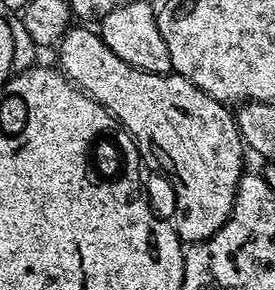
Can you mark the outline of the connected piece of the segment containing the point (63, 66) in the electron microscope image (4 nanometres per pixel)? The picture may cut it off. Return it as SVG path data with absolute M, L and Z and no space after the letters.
M76 27L69 28L58 46L58 52L60 52L60 62L58 62L58 65L64 76L67 77L77 89L81 89L81 91L87 93L89 97L96 100L96 102L116 120L117 125L121 125L122 128L125 129L132 137L137 151L140 152L141 162L143 162L147 168L149 165L152 169L161 169L161 171L168 176L168 181L172 184L173 191L176 192L176 221L174 220L174 228L181 242L195 243L197 241L206 241L208 238L213 237L213 235L223 227L226 223L226 219L230 215L232 204L236 198L236 188L246 169L246 166L244 166L246 146L244 142L240 140L240 128L236 125L233 110L229 108L225 102L214 99L209 93L204 93L197 85L190 83L184 77L179 77L177 73L147 73L146 71L138 71L134 67L130 67L130 63L122 63L122 59L118 59L118 55L114 55L114 51L110 51L110 47L106 47L106 43L95 28L82 28L86 29L76 29Z

